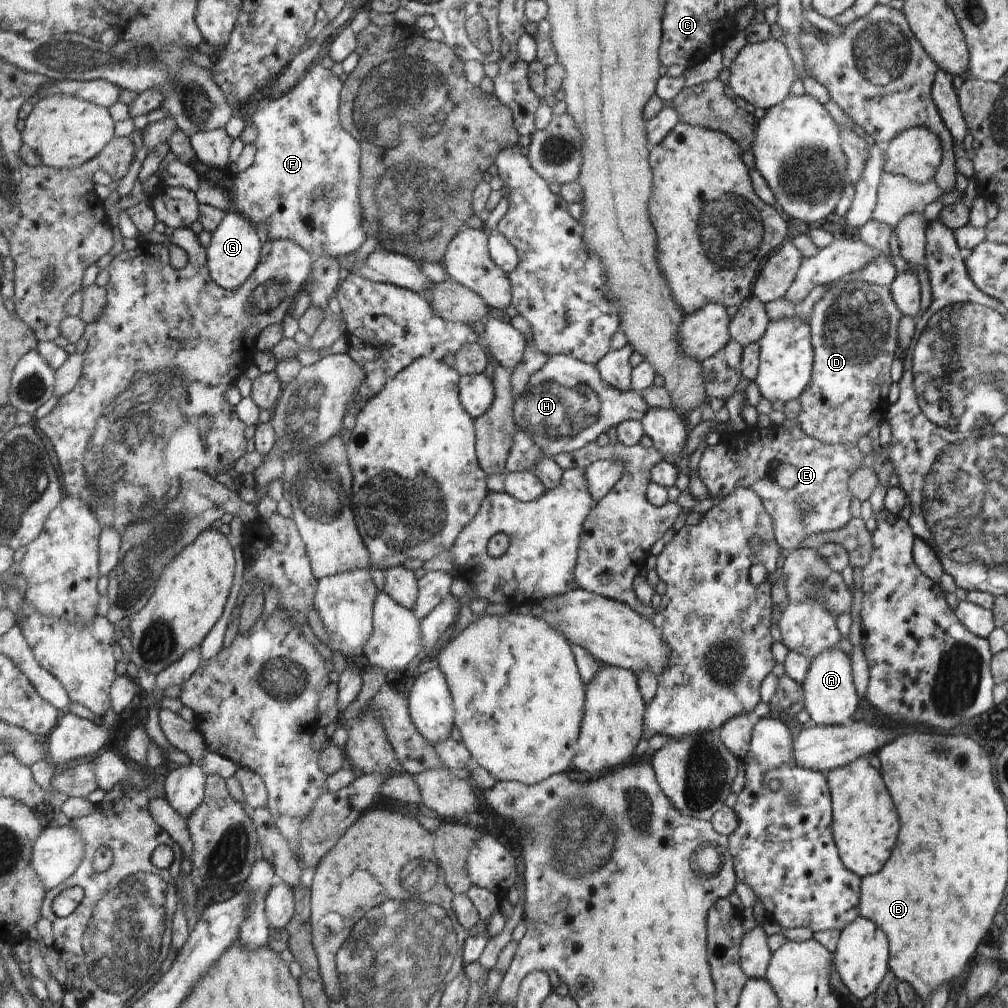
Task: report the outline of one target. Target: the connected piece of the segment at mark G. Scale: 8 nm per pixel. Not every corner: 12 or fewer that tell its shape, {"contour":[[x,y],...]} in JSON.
{"contour":[[228,210],[207,254],[212,276],[236,290],[263,246],[253,222]]}

